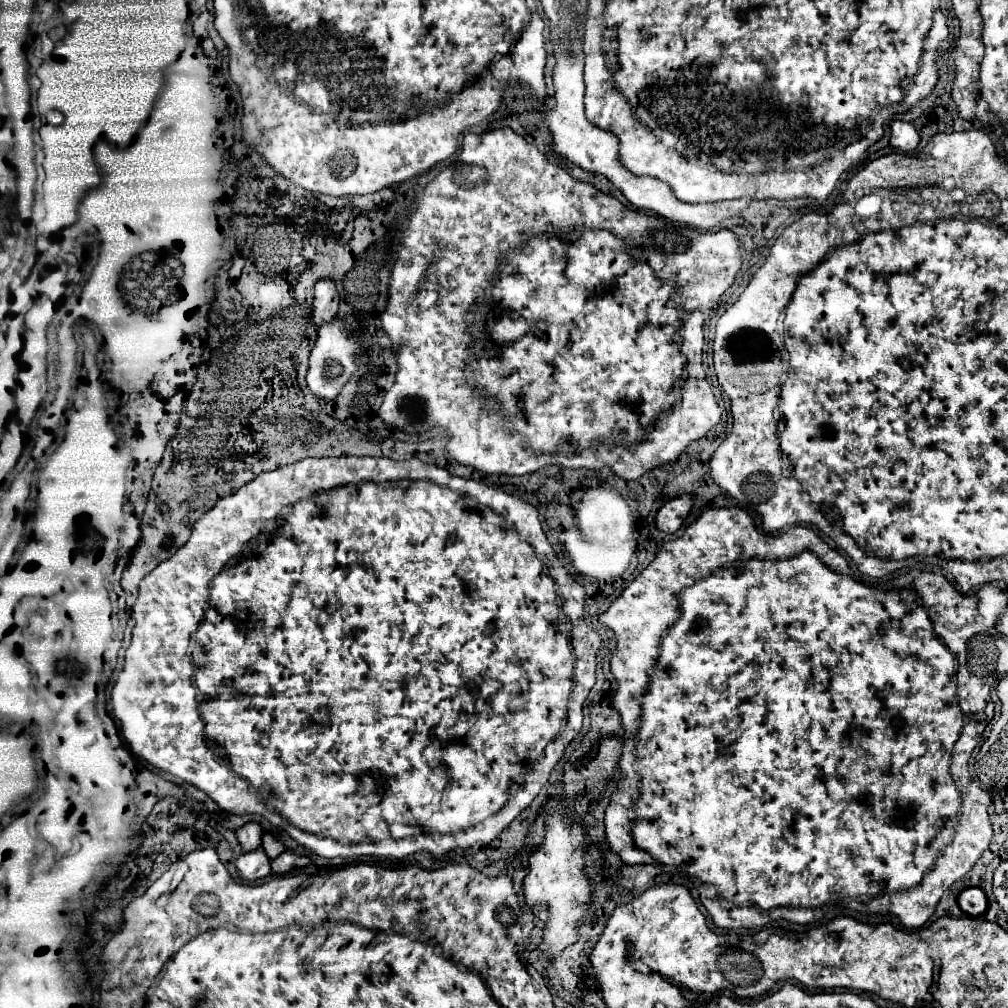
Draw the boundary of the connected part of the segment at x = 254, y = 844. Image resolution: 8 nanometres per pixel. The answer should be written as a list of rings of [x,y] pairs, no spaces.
[[[257,822],[245,824],[245,826],[239,828],[235,834],[237,834],[237,840],[239,840],[243,852],[251,852],[251,850],[257,850],[257,848],[261,846],[263,830],[261,830],[261,826],[259,826]]]

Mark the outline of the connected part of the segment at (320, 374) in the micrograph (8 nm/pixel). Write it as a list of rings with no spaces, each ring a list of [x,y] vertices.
[[[339,320],[321,326],[317,330],[317,342],[309,356],[307,386],[309,386],[311,394],[315,394],[317,398],[323,398],[323,400],[335,400],[337,394],[341,392],[341,388],[347,384],[347,378],[351,378],[351,374],[357,370],[357,366],[355,366],[357,350],[359,350],[359,344],[355,344],[349,338],[347,328]]]

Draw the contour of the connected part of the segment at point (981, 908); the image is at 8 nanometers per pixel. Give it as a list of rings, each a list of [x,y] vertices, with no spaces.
[[[967,888],[959,894],[959,908],[969,914],[969,916],[983,916],[985,910],[989,908],[987,896],[981,888]]]

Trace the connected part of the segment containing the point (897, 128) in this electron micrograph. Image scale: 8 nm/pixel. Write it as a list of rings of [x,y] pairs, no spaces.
[[[895,120],[891,124],[891,146],[901,152],[913,152],[919,146],[919,134],[911,122]]]

